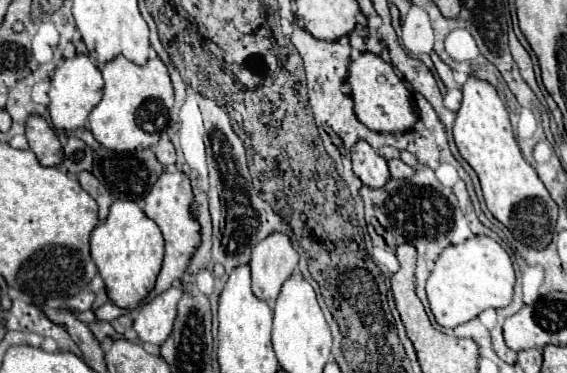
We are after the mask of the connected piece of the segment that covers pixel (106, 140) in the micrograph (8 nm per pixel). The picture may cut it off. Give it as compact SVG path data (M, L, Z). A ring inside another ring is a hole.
M118 55L102 67L104 77L104 97L92 109L88 123L94 139L110 151L140 151L158 143L160 133L166 129L168 115L174 107L174 91L170 75L160 57L150 59L144 67L134 65L132 61Z

